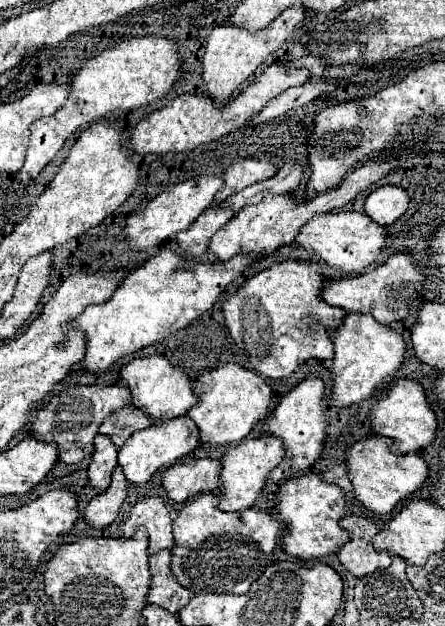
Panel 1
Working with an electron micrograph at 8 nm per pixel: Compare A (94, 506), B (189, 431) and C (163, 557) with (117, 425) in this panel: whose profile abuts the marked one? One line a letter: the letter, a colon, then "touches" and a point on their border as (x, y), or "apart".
A: apart
B: touches (134, 432)
C: apart

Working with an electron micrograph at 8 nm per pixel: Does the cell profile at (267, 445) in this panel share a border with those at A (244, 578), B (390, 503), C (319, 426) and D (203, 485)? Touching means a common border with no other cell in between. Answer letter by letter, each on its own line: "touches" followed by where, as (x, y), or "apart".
A: touches (229, 511)
B: apart
C: touches (284, 450)
D: touches (220, 475)

